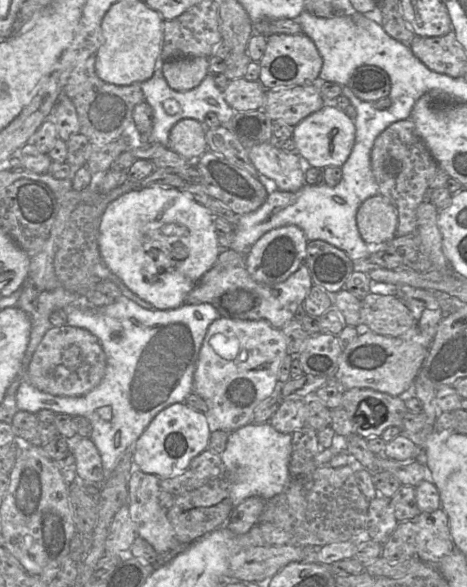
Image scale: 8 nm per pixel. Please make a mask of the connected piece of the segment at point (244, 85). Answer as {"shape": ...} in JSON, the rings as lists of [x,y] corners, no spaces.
{"shape":[[[244,77],[230,80],[223,90],[224,99],[235,111],[262,110],[266,89],[259,81],[248,81]]]}

